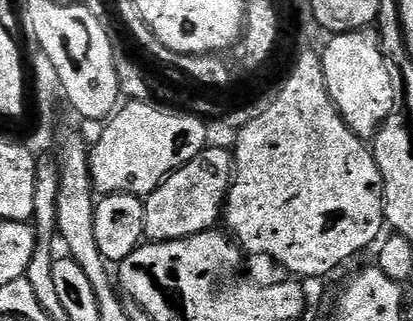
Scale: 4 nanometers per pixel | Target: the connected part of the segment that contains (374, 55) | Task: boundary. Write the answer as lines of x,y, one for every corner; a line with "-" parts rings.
373,28
357,29
351,33
336,33
329,38
326,50
321,50
324,83
328,83
328,95
336,103
344,123
357,137
373,139
378,129
394,111
394,88
388,63
378,43

